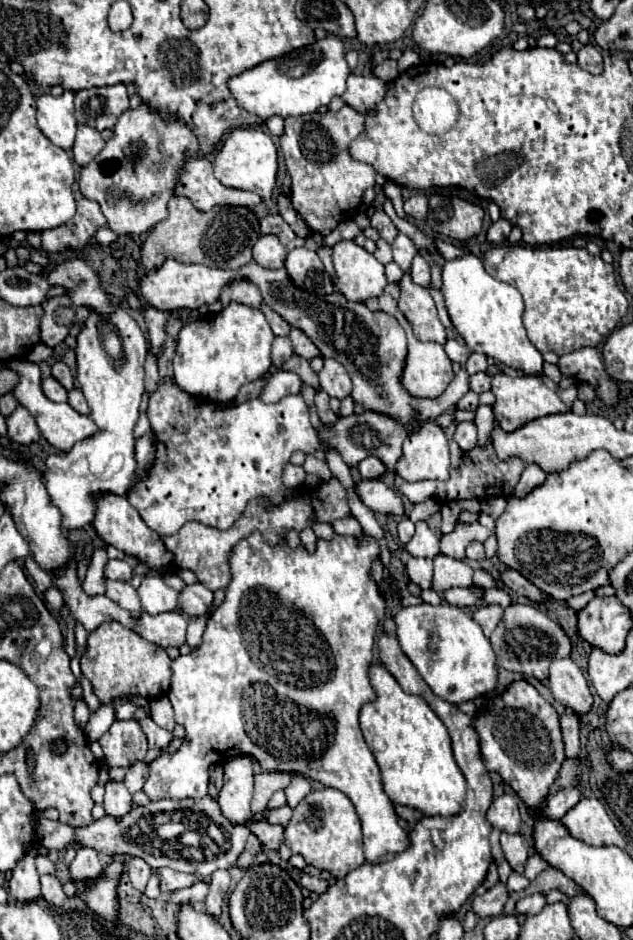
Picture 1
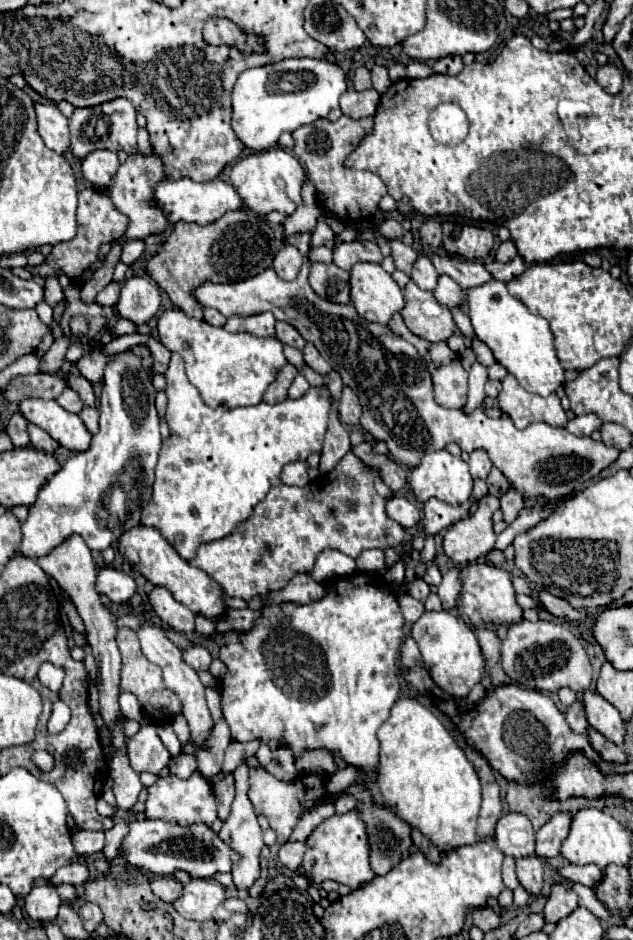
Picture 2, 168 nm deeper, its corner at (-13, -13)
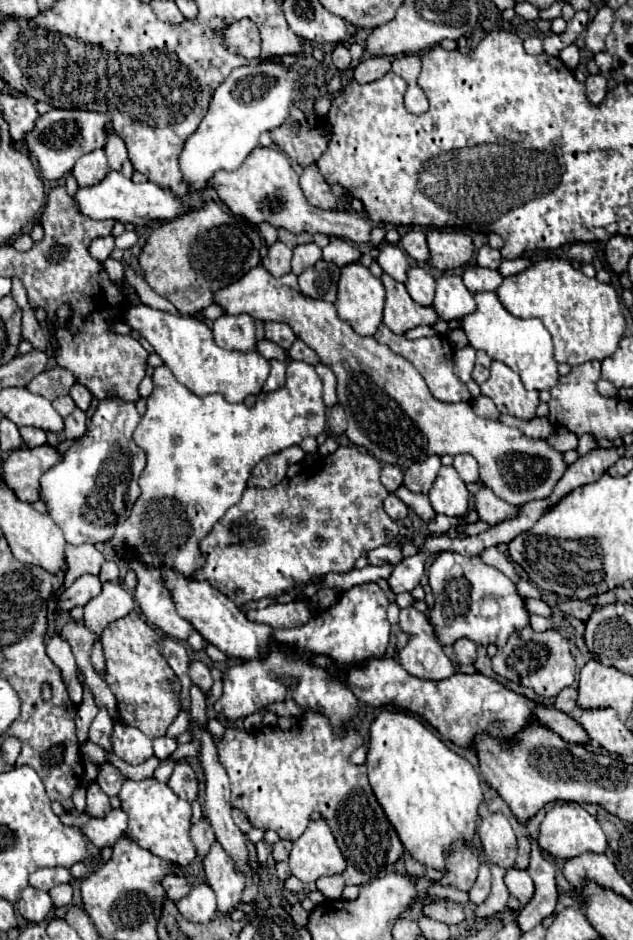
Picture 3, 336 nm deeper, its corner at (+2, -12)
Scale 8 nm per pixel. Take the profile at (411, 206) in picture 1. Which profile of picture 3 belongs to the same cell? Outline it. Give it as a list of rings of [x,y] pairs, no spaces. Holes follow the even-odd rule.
[[[412,229],[408,231],[402,239],[400,239],[400,247],[418,263],[418,265],[426,265],[428,263],[428,245],[426,245],[426,235],[420,229]]]

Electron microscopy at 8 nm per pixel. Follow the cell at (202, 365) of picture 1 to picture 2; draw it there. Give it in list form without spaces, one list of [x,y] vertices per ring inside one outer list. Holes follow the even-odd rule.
[[[169,310],[159,316],[159,338],[171,352],[179,352],[185,360],[189,382],[199,390],[203,402],[211,408],[253,406],[261,402],[263,392],[275,380],[279,368],[287,362],[283,344],[275,336],[253,336],[249,332],[227,332],[205,320],[195,320],[179,310]]]

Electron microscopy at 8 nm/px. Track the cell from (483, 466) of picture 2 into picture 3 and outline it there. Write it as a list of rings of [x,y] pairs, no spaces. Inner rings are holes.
[[[456,455],[454,469],[458,471],[458,475],[464,483],[476,483],[480,479],[478,477],[478,463],[472,455]]]

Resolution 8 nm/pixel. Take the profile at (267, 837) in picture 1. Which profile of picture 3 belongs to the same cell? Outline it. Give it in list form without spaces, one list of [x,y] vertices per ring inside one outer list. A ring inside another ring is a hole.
[[[280,839],[280,841],[274,845],[272,855],[274,855],[276,861],[286,861],[288,855],[290,855],[290,849],[292,849],[292,841],[282,841],[282,839]]]

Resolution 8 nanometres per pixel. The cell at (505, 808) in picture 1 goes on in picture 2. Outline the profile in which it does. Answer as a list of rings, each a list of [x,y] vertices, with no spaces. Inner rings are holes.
[[[509,812],[499,818],[495,842],[499,850],[513,858],[535,854],[535,830],[525,814]]]

